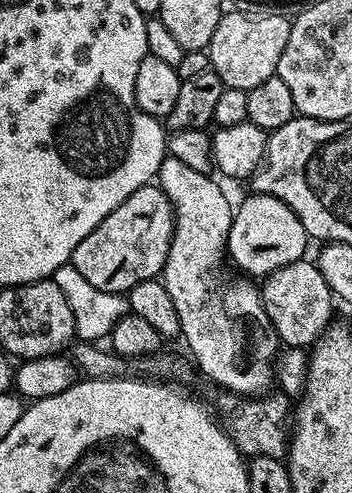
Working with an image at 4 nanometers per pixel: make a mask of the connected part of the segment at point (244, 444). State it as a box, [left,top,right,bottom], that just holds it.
[215,392,293,459]

